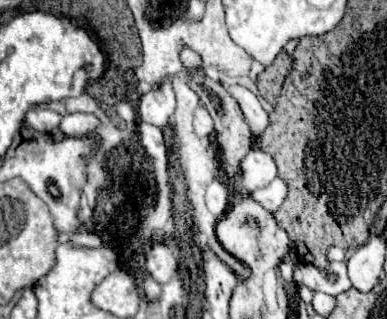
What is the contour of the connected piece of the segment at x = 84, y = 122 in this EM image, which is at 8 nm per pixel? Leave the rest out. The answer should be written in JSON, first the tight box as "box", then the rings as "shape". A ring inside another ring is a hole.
{"box":[59,112,101,136],"shape":[[[73,112],[73,114],[65,114],[65,118],[59,124],[59,130],[65,136],[85,136],[95,132],[99,126],[101,126],[101,120],[95,114]]]}

